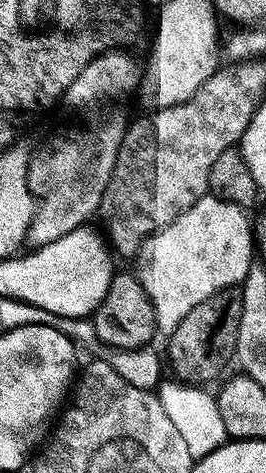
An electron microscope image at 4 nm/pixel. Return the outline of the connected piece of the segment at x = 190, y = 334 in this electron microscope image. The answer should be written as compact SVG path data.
M218 292L207 301L199 303L195 308L191 308L191 312L184 314L177 325L172 327L169 338L169 362L167 358L167 366L174 370L176 377L182 383L188 384L209 384L217 373L225 366L225 361L230 360L234 353L236 344L236 332L239 328L241 299L236 293Z

